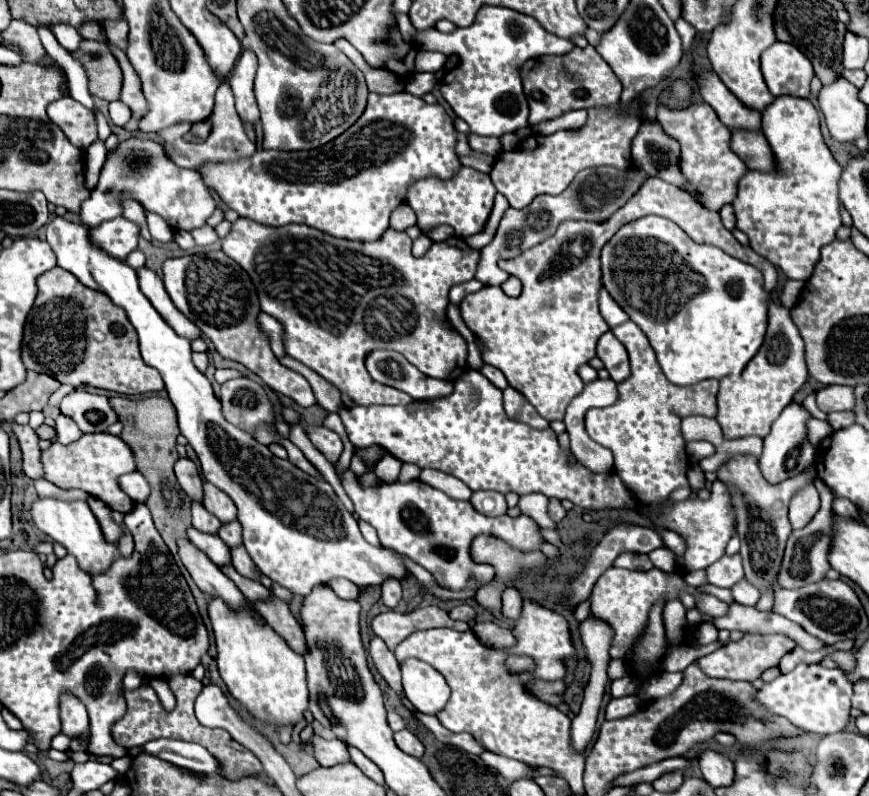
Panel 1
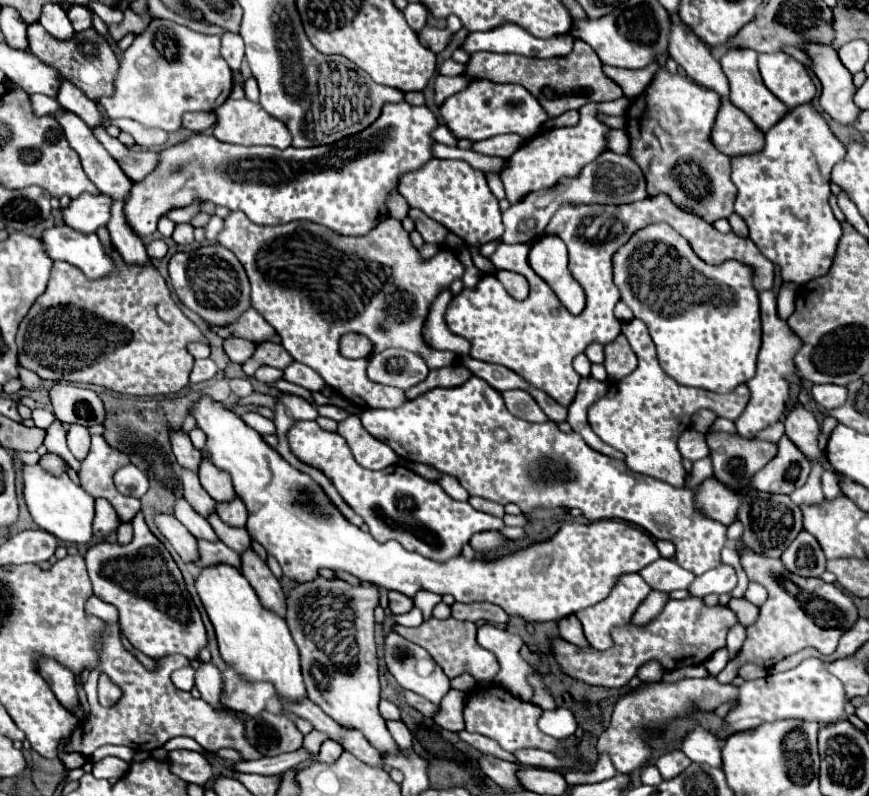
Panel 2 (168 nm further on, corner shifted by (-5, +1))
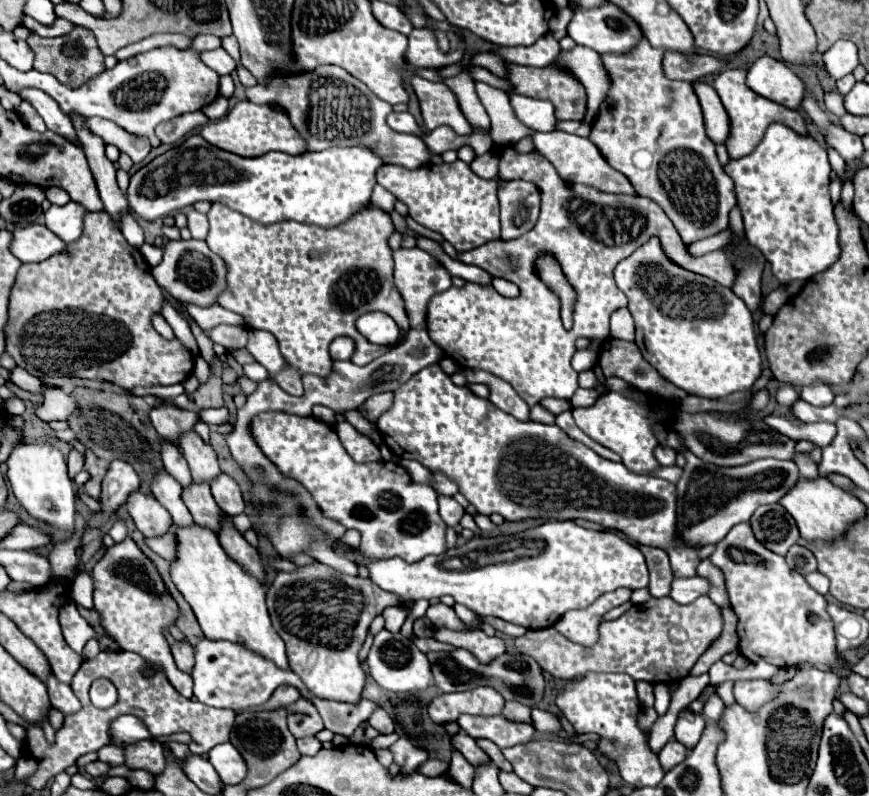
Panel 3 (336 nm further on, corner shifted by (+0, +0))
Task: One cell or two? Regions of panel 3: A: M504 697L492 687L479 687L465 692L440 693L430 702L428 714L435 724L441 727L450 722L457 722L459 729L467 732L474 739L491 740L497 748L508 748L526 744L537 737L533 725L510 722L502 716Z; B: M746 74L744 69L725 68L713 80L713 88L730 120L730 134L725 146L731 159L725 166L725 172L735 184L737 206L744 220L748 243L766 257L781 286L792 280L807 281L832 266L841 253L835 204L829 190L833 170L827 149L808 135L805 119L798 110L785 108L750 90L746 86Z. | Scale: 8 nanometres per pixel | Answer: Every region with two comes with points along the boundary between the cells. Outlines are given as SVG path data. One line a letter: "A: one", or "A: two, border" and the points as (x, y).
A: two, border (501, 713), (464, 713), (457, 721)
B: two, border (807, 135), (793, 131), (781, 122), (775, 122), (765, 130), (751, 151), (731, 159)

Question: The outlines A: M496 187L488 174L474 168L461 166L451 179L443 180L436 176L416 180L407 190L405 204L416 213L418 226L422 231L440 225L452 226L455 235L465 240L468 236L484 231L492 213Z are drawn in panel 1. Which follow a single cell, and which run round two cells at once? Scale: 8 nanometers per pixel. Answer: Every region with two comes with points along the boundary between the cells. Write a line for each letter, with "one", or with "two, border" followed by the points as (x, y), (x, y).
A: one

